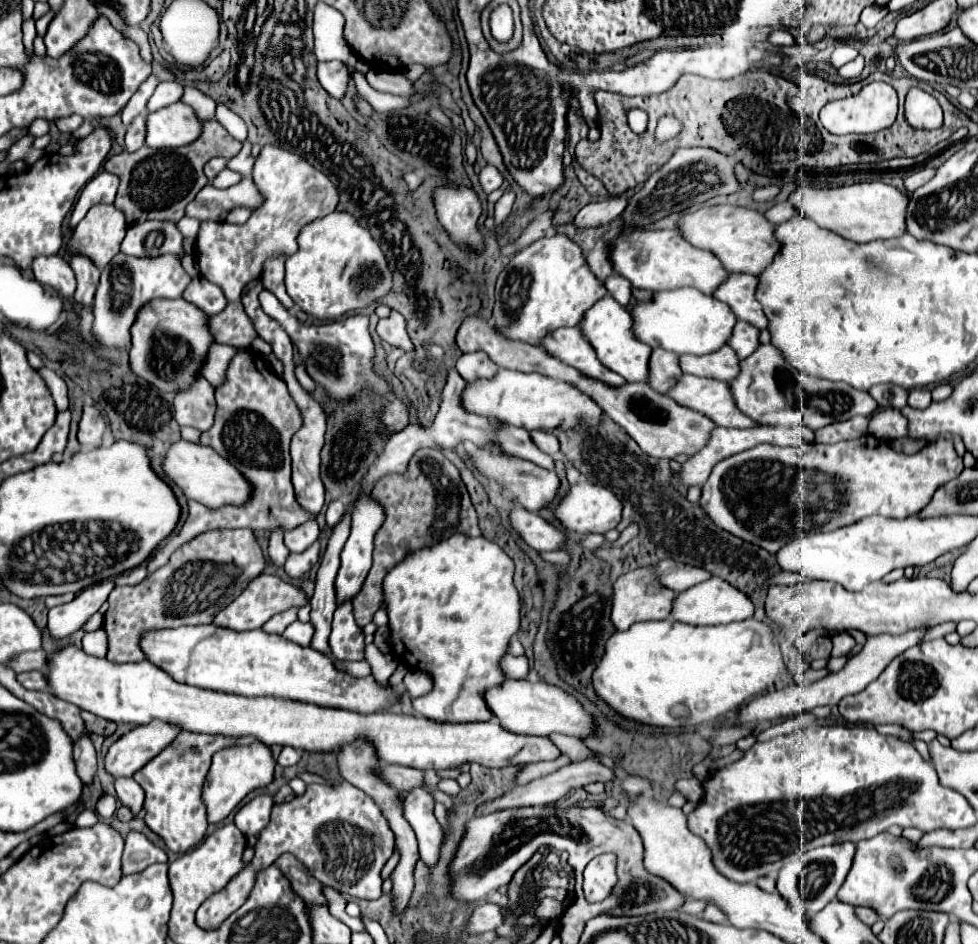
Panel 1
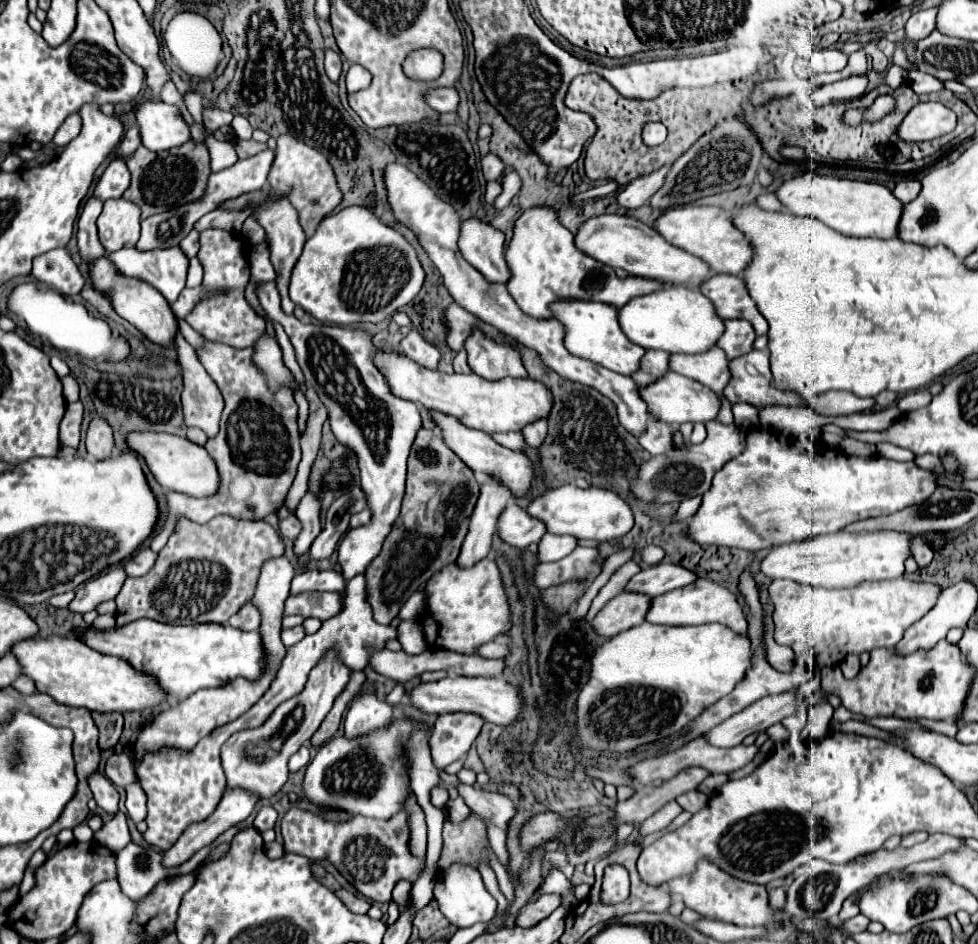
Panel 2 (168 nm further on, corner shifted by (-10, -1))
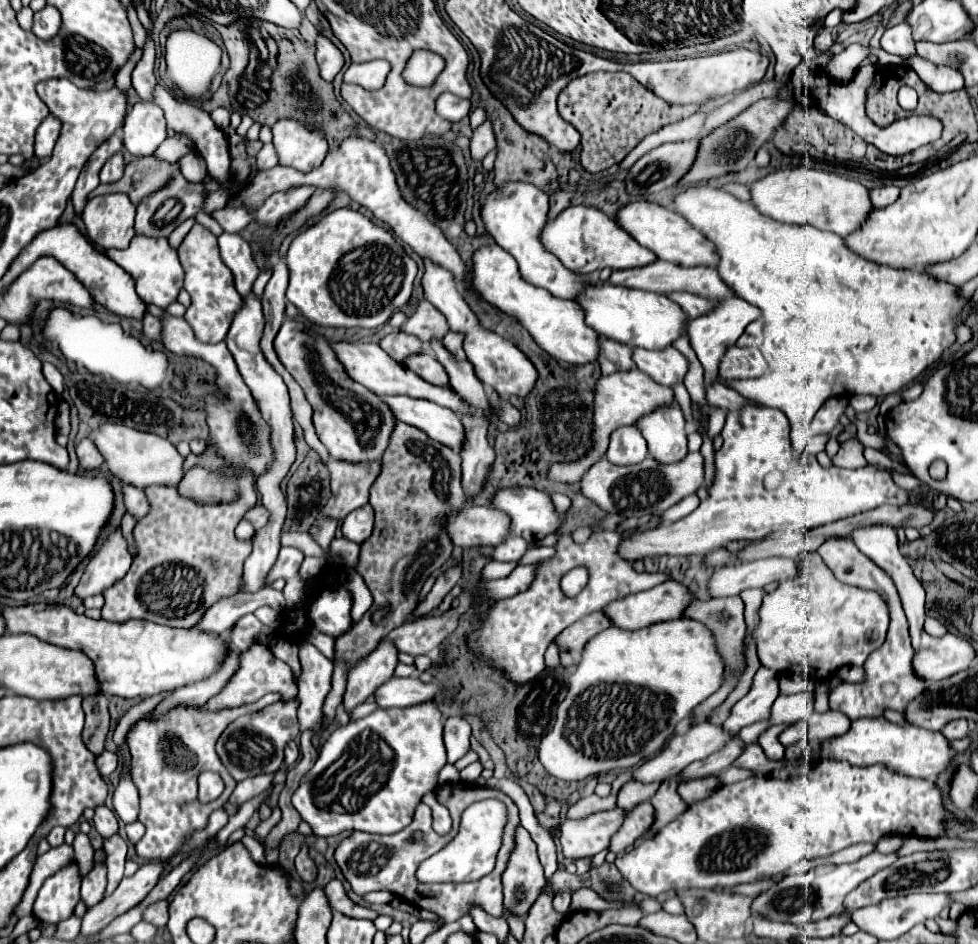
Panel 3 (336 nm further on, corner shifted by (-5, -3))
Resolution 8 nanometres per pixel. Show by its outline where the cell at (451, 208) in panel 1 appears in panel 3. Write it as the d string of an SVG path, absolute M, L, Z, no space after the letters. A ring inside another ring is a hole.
M486 244L480 246L472 254L472 268L474 278L472 286L484 296L484 300L492 302L494 306L502 308L504 312L510 312L518 316L518 320L524 324L524 328L532 334L536 344L546 350L548 354L566 360L570 364L594 364L598 362L598 356L602 352L600 348L600 336L594 328L586 324L586 312L584 308L574 300L562 300L546 292L544 288L536 288L522 280L516 260L502 250L498 244Z

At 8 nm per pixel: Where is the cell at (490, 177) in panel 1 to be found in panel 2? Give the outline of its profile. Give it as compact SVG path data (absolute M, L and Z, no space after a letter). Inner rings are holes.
M487 152L487 154L481 158L481 168L483 168L485 180L491 182L491 180L499 180L499 178L503 176L505 164L503 164L493 152Z

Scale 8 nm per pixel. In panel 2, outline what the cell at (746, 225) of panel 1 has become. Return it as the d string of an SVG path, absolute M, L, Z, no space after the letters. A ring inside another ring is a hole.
M675 206L665 210L653 224L653 228L673 246L705 260L713 274L735 274L741 276L743 268L751 260L751 246L745 236L731 224L731 214L713 206Z

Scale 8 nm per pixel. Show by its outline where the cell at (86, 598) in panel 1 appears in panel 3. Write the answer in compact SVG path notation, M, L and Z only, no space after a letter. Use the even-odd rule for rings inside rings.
M114 532L102 538L102 542L98 542L98 550L94 550L94 554L88 560L88 566L74 594L80 600L102 594L106 588L114 586L118 578L124 578L130 564L132 556L126 550L126 540L122 532Z

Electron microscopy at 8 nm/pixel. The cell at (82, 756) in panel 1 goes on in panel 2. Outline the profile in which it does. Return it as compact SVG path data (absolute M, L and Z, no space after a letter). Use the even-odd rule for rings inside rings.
M99 772L93 774L89 778L89 788L91 788L93 798L95 798L99 808L103 808L107 814L117 814L119 812L119 808L117 808L119 794L117 794L113 784L103 774L99 774Z

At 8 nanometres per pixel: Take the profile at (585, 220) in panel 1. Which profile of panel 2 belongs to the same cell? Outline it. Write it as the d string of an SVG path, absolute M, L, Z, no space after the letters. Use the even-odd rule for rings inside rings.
M667 164L667 166L659 168L657 172L649 172L645 176L639 176L639 178L631 180L617 194L619 204L623 208L639 208L639 206L643 206L663 186L663 180L665 180L667 172L671 170L671 166L673 164Z

